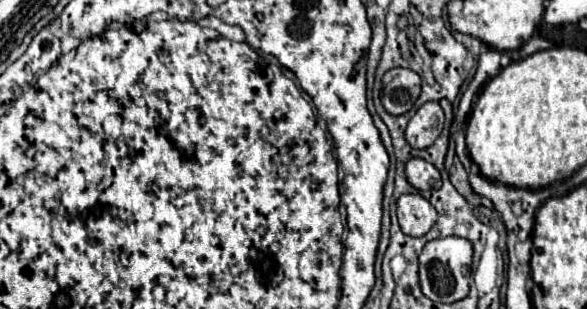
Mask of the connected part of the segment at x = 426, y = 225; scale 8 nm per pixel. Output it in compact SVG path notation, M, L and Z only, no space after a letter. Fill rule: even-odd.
M405 193L397 199L397 217L405 235L421 237L437 221L437 211L419 193Z

